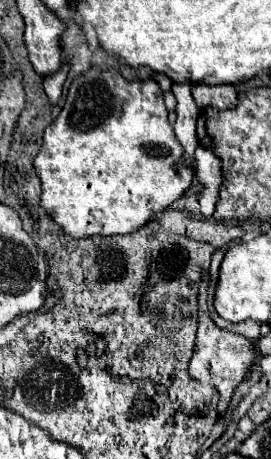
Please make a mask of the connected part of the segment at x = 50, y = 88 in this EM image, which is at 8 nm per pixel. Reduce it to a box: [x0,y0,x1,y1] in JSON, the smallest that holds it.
[44,64,70,106]

